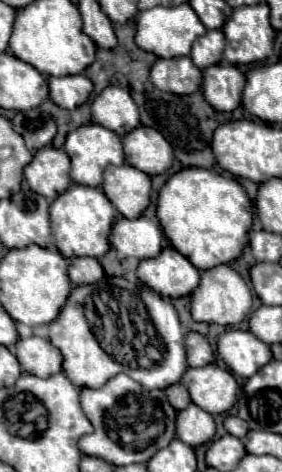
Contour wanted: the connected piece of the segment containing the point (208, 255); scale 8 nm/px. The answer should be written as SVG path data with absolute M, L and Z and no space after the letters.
M184 168L168 178L160 190L156 214L170 244L198 270L236 260L252 228L252 202L244 188L234 178L204 168Z

